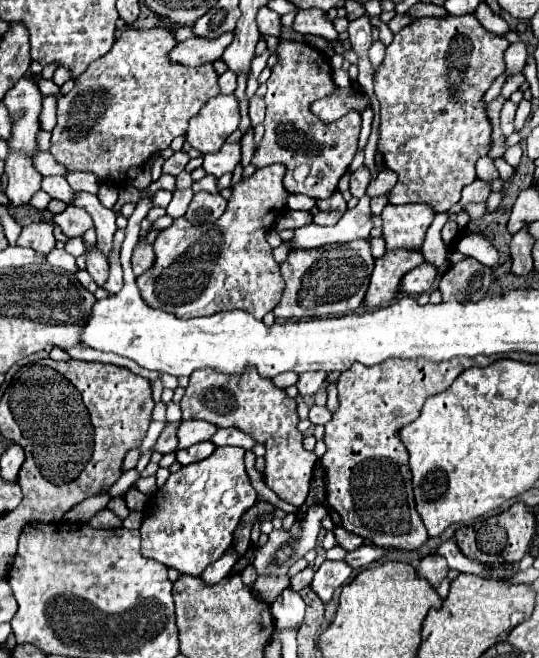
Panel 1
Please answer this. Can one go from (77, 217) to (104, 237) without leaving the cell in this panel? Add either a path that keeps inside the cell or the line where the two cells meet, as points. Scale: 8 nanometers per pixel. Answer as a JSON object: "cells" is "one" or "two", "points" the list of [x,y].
{"cells":"two","points":[[70,205],[84,208],[91,215],[92,221],[94,222],[94,227]]}

